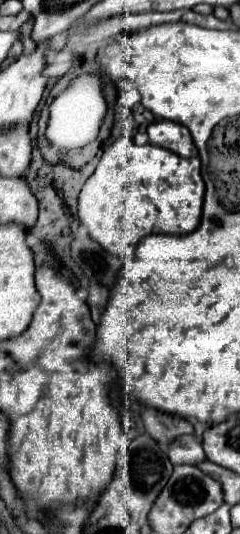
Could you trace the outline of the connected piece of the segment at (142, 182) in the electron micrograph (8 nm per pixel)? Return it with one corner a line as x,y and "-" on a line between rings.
130,137
116,139
110,147
104,149
94,175
84,183
78,197
78,217
80,223
88,229
88,235
100,243
108,253
128,259
134,255
134,245
150,233
168,233
184,235
194,231
200,221
204,201
204,181
200,175
200,159
184,159
176,153
170,153
164,147
156,145
136,145

